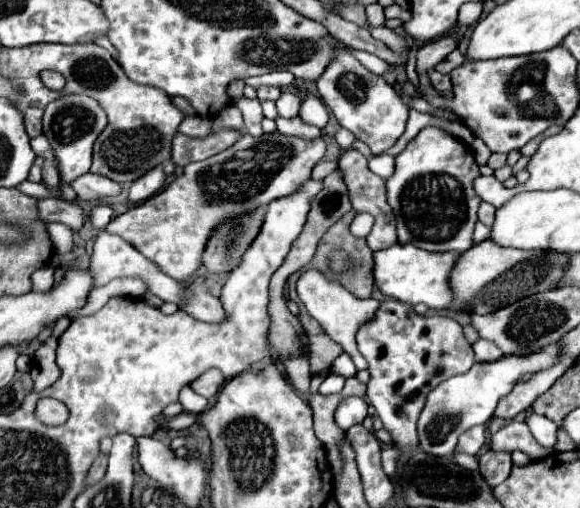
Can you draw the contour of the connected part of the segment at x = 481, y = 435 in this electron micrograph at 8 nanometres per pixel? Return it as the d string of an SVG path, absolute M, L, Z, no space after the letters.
M473 426L469 428L465 434L461 434L459 444L457 444L457 452L465 452L465 454L477 454L481 450L481 446L487 440L487 428L485 426Z

